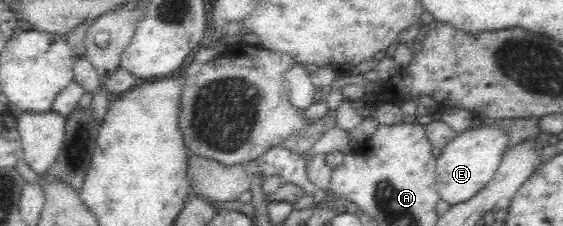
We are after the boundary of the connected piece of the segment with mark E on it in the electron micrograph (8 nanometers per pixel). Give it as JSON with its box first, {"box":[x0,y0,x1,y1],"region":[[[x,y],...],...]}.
{"box":[436,126,508,205],"region":[[[476,126],[457,133],[452,143],[443,148],[438,157],[436,185],[439,196],[450,205],[466,202],[494,176],[508,144],[506,133],[497,126]]]}

